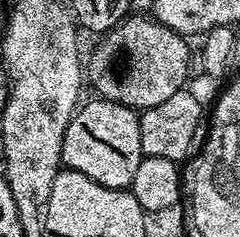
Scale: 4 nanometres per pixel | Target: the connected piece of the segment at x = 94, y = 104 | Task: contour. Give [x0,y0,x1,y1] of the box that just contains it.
[62,97,144,188]

